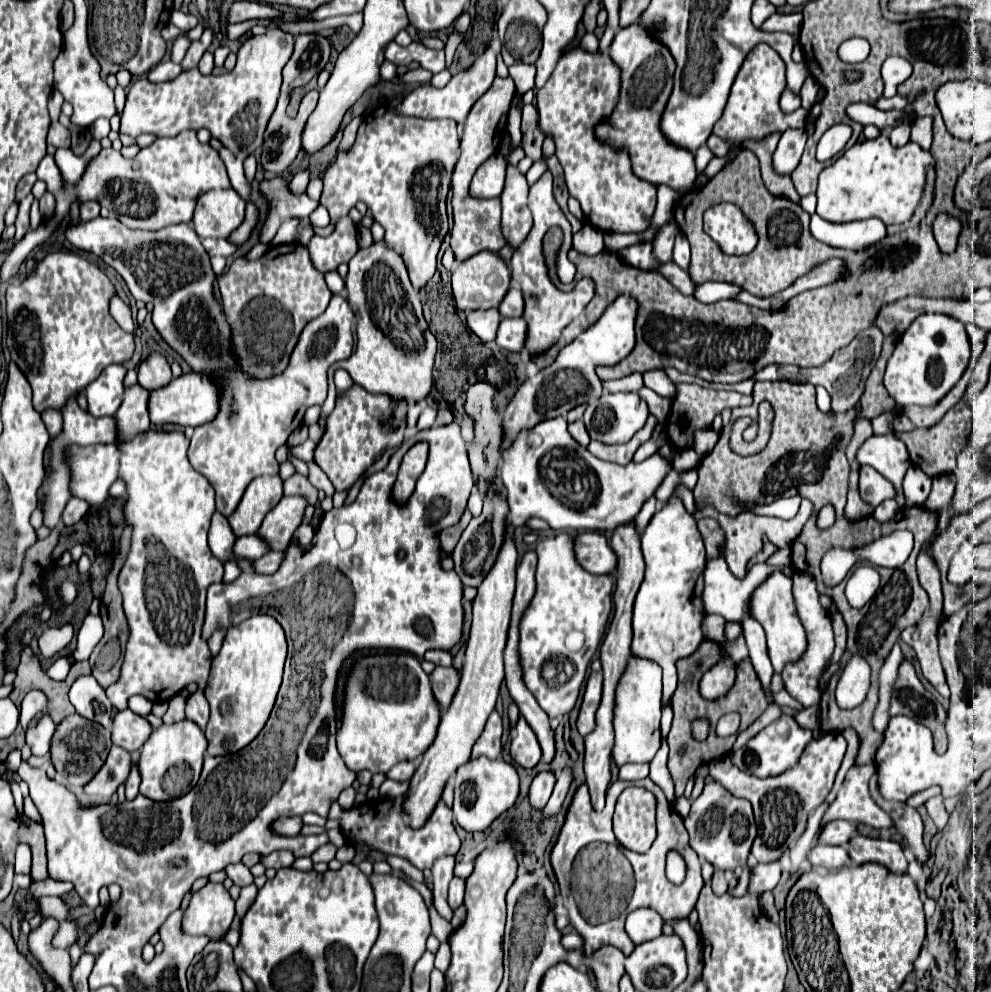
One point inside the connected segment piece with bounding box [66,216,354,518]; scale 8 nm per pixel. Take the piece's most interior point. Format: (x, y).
(170, 268)

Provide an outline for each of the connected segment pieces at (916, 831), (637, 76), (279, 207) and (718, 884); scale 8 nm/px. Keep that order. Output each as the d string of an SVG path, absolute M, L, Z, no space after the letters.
M877 772L870 779L869 790L872 792L876 804L878 804L880 808L884 808L884 810L892 816L894 826L900 828L902 836L904 836L906 842L908 842L910 852L912 852L920 862L926 862L928 850L926 850L926 846L922 844L922 818L920 818L918 810L912 808L912 806L908 806L908 804L894 804L894 802L882 800L882 794L880 794L880 790L878 790Z
M630 24L620 28L610 46L610 56L622 68L622 92L620 102L610 116L610 122L596 128L598 138L616 148L626 146L630 150L630 160L634 162L634 174L650 184L666 184L676 192L684 192L696 186L696 162L694 154L686 148L672 144L660 130L662 112L670 98L674 86L676 60L670 50L656 40L644 24Z
M272 178L272 180L262 180L260 184L262 192L268 196L272 210L268 214L268 220L262 228L260 234L260 242L270 242L276 236L276 230L280 228L280 224L288 218L308 218L310 212L318 206L316 200L310 200L306 194L294 196L288 190L288 182L286 178Z
M716 870L714 876L712 876L712 890L716 896L722 896L728 892L728 878L722 870Z

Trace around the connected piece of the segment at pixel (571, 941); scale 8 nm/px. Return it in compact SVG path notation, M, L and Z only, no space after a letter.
M570 932L562 937L562 945L567 950L580 949L584 940L577 932Z

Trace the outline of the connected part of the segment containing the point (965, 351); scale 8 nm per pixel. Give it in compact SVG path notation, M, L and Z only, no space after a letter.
M922 314L918 316L906 334L902 334L896 342L896 350L888 360L884 386L888 394L896 400L894 412L884 412L872 420L876 434L892 432L892 420L898 412L902 412L910 404L932 406L942 400L962 378L970 364L970 340L966 328L956 318L946 314Z

